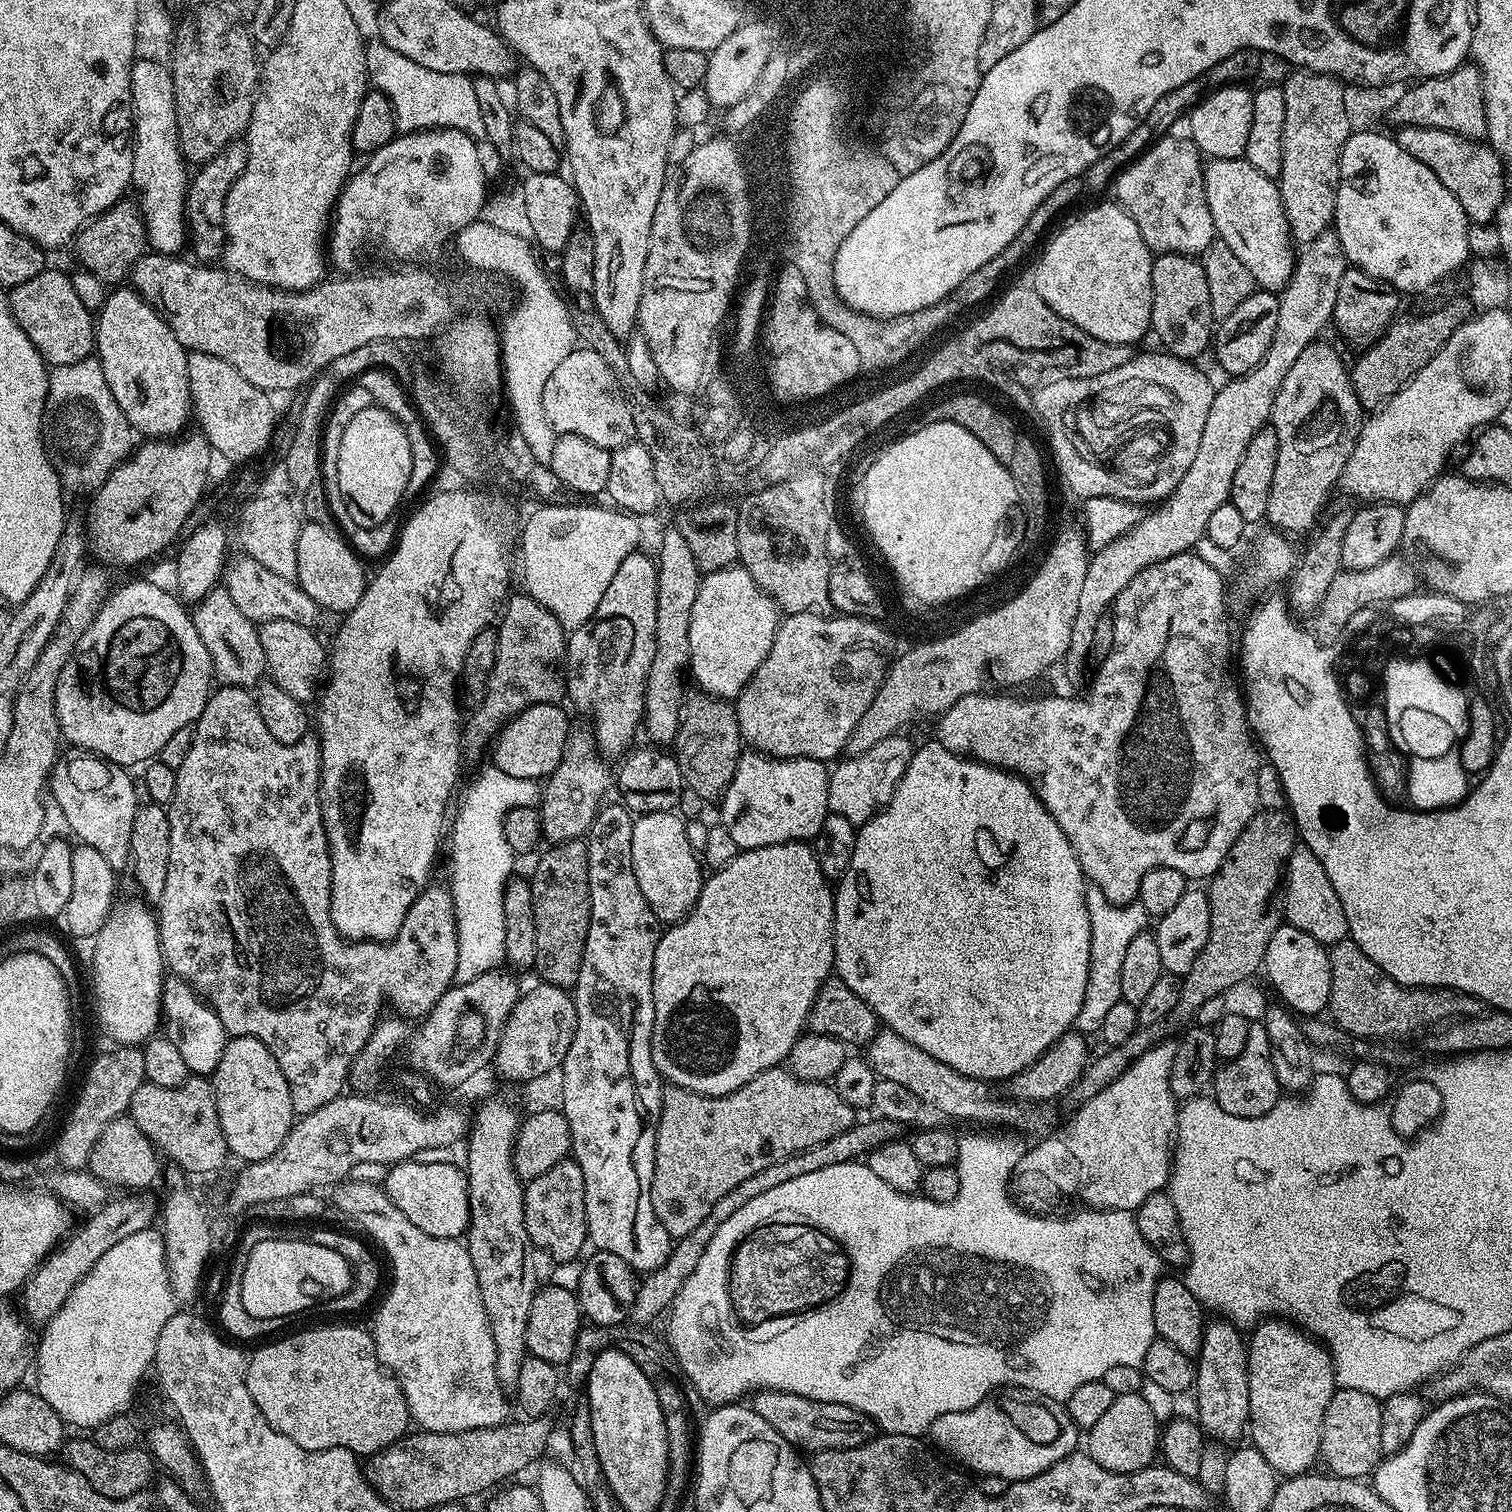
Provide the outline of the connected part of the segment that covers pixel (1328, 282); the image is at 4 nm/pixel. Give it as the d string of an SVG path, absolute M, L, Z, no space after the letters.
M1329 230L1318 234L1306 245L1306 250L1296 256L1296 267L1292 270L1292 276L1288 285L1279 293L1280 305L1278 306L1278 326L1274 326L1274 338L1270 342L1270 350L1266 350L1266 358L1254 370L1250 370L1243 378L1232 378L1229 384L1219 385L1214 394L1214 402L1210 402L1210 414L1206 414L1206 426L1202 428L1202 436L1198 445L1198 454L1190 468L1181 474L1176 489L1163 501L1164 508L1158 508L1154 512L1149 511L1143 519L1137 522L1132 529L1122 538L1110 542L1105 548L1099 548L1088 561L1086 578L1082 582L1082 590L1078 597L1078 614L1074 614L1074 630L1070 630L1070 646L1066 650L1063 662L1065 664L1064 678L1078 686L1084 680L1084 668L1088 664L1090 646L1094 643L1094 630L1098 622L1105 619L1106 613L1116 602L1116 596L1140 573L1146 566L1154 562L1162 562L1166 558L1174 558L1174 554L1191 552L1197 546L1199 540L1205 539L1204 531L1206 522L1214 515L1218 506L1229 503L1228 495L1234 474L1238 470L1238 462L1242 462L1242 454L1246 454L1246 446L1250 446L1250 438L1258 434L1272 419L1272 407L1274 398L1298 354L1306 350L1317 339L1316 336L1324 327L1329 327L1334 302L1338 302L1338 286L1342 282L1342 274L1346 267L1342 242L1338 242L1335 231Z

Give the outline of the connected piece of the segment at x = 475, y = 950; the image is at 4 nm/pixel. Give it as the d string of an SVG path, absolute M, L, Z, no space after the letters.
M488 766L485 772L480 772L476 776L476 781L469 786L464 792L464 797L460 800L460 809L456 812L456 821L451 821L450 836L452 832L452 884L450 883L450 891L452 894L452 905L454 906L454 914L456 915L456 933L458 934L458 964L456 966L455 983L465 984L474 978L478 978L478 974L486 974L487 972L499 969L505 963L504 951L506 950L506 918L502 918L502 902L504 901L504 886L509 880L513 879L512 860L514 854L510 850L510 842L506 842L506 834L504 833L504 819L506 814L512 808L531 808L539 805L542 795L542 788L537 781L527 780L526 778L510 778L510 774L502 774L495 766Z

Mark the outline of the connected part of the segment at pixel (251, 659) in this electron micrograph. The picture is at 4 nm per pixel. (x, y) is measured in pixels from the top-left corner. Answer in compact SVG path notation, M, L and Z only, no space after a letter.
M217 586L210 589L191 609L190 615L198 630L198 638L202 638L206 650L210 650L212 670L221 685L252 690L265 679L268 663L262 650L259 627L238 610L227 588Z

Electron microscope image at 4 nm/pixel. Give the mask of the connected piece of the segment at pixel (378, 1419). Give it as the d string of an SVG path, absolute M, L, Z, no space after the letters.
M328 1324L325 1328L308 1328L285 1340L278 1339L282 1338L273 1339L273 1344L261 1343L261 1348L253 1356L247 1357L246 1370L246 1390L250 1390L254 1406L262 1410L262 1418L266 1418L266 1422L270 1422L278 1434L290 1438L290 1442L302 1446L302 1450L307 1452L345 1448L360 1458L367 1458L373 1452L380 1452L404 1439L410 1425L406 1398L395 1376L389 1374L380 1363L376 1341L367 1327Z

